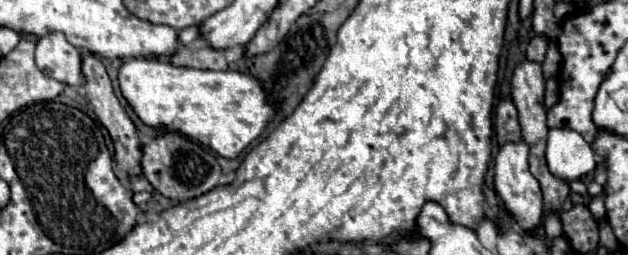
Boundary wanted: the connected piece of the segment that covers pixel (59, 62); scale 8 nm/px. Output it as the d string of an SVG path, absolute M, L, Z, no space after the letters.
M50 32L38 40L36 66L62 84L84 86L82 52L62 32Z

